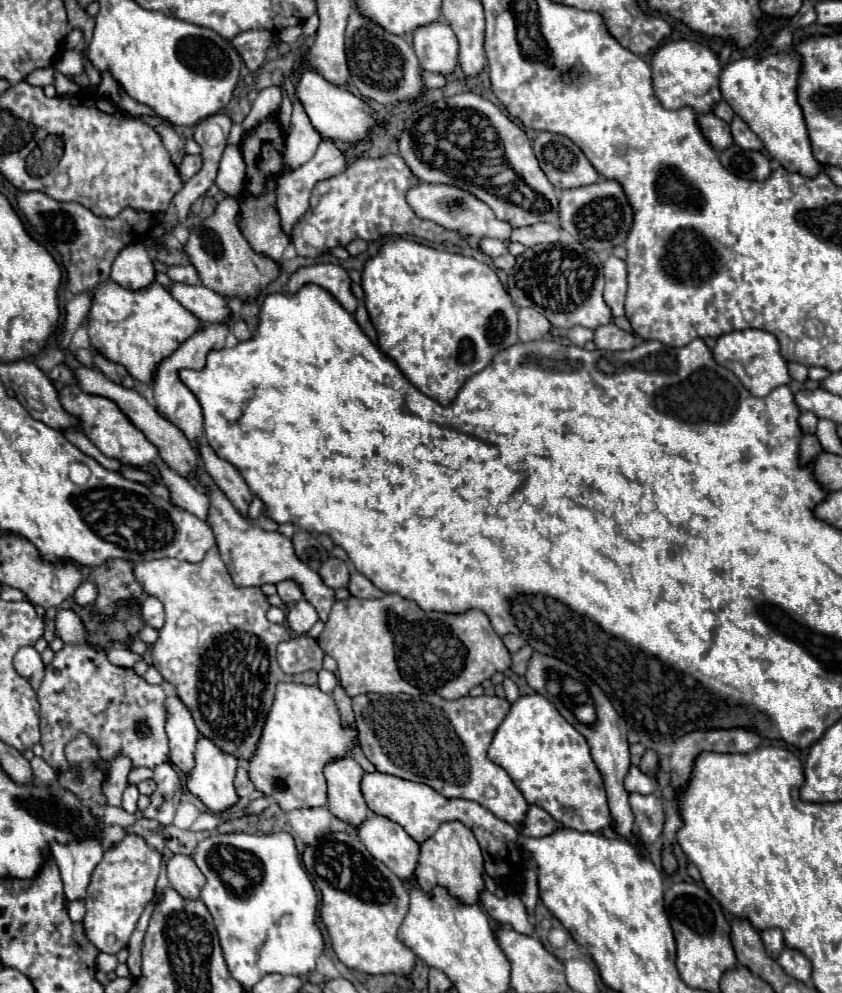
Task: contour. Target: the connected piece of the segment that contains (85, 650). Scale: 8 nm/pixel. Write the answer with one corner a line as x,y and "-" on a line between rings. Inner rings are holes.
59,609
55,617
55,635
63,641
63,649
55,653
53,669
45,669
43,683
37,691
37,699
41,705
41,745
43,759
57,773
65,773
71,769
71,763
65,757
65,745
73,741
79,733
85,733
91,743
99,751
99,769
109,769
117,757
129,757
133,769
147,767
155,769
161,763
169,761
169,739
165,733
165,723
169,719
169,711
165,705
167,693
161,685
149,685
141,675
133,669
117,667
107,659
107,651
99,645
91,645
87,641
87,631
81,617
73,609

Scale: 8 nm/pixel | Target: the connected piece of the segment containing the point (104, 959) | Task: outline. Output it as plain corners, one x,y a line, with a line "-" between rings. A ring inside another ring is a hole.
103,951
97,953
97,969
99,971
109,973
109,971
115,971
115,967
117,967
117,957
115,955
109,955
109,953
103,953

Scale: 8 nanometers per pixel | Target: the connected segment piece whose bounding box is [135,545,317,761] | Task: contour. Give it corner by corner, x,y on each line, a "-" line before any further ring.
217,545
211,547
203,561
183,563
179,559
155,559
135,563
135,577
141,581
145,593
157,597
165,607
165,625
159,631
159,639
151,647
153,667
163,675
167,683
175,687
177,697
191,711
199,733
211,739
221,751
235,755
241,761
251,761
257,751
267,713
275,699
275,685
281,681
293,681
303,685
317,685
317,673
287,675
281,671
275,649
281,641
287,641
291,633
277,623
271,623
265,613
269,603
259,587
237,587
221,561

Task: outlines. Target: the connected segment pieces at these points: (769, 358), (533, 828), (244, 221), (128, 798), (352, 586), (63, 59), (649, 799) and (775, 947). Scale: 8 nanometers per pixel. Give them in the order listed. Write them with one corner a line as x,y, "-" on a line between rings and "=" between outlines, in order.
743,329
743,331
725,333
717,339
717,343
713,347
713,355
715,355
715,361
719,365
723,365
725,369
731,369
741,379
745,389
749,393
753,393
755,397
765,397
775,387
791,383
787,361
781,355
781,345
779,345
777,337
767,331
=
531,805
527,811
527,819
525,825
519,829
523,835
527,837
547,837
551,833
555,833
557,829
561,829
561,823
555,821
547,811
543,811
537,805
=
269,179
267,189
261,197
239,197
241,231
257,253
269,255
273,261
279,261
289,239
279,225
273,189
275,183
=
129,785
127,789
125,789
125,793
123,793
123,809
127,811
127,813
135,813
137,811
137,797
139,797
139,791
137,791
137,787
135,785
=
353,571
351,573
351,583
349,583
349,591
353,597
363,597
363,599
381,599
385,593
381,589
377,589
365,575
=
67,49
67,51
63,51
63,55
55,61
53,67
55,67
57,71
61,71
63,75
67,75
67,77
75,77
75,75
81,75
81,73
85,71
85,61
87,61
85,53
77,51
77,49
=
631,793
629,803
631,803
631,809
635,813
635,823
639,827
641,841
643,843
657,841
661,831
663,831
663,821
665,821
661,797
=
765,929
765,931
761,931
761,939
763,939
763,943
765,943
765,951
767,951
767,955
771,957
771,959
777,959
779,957
779,953
783,951
783,935
781,935
781,931
779,929

